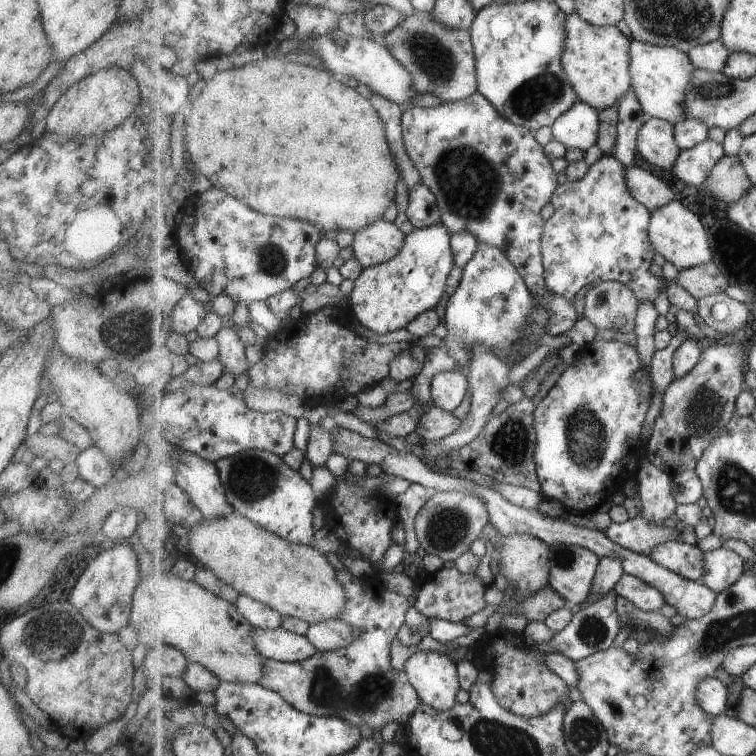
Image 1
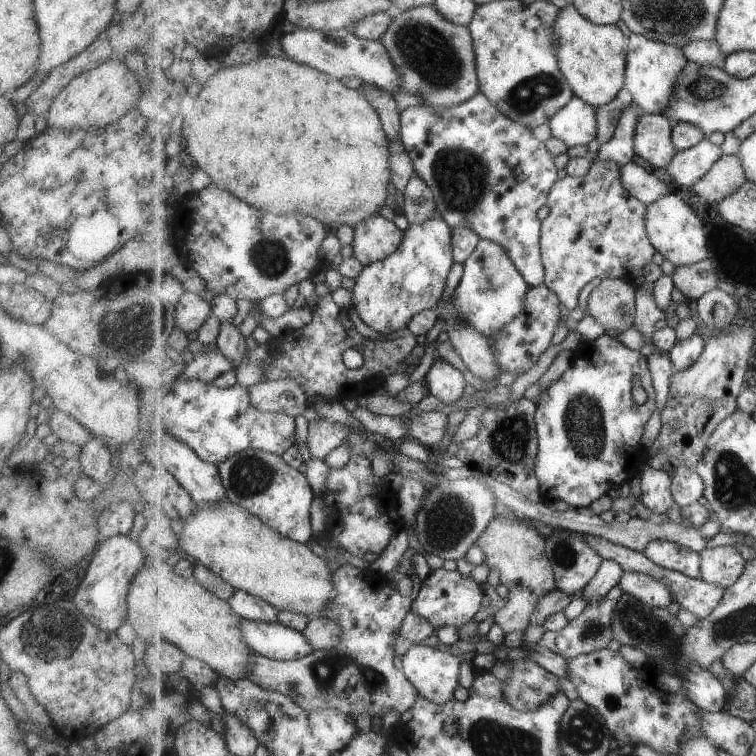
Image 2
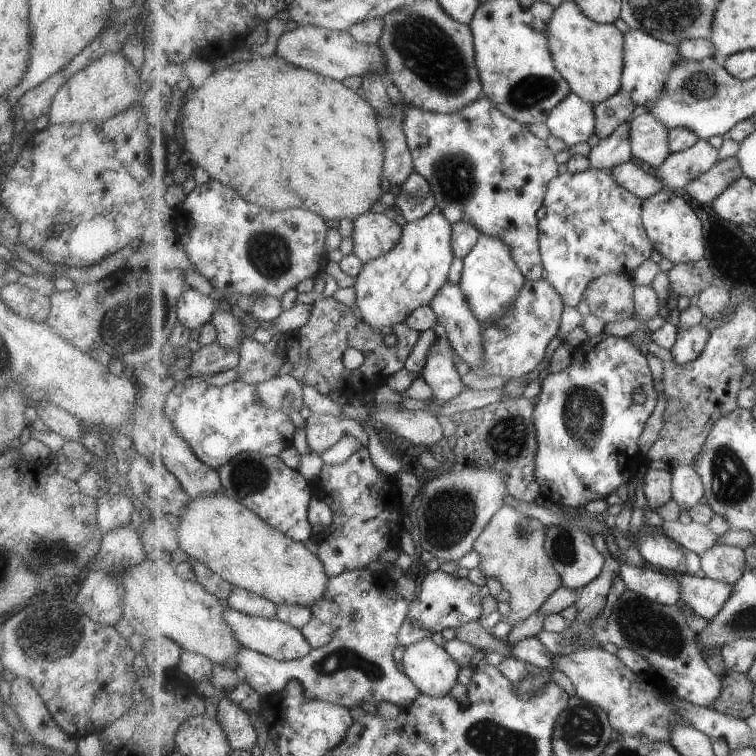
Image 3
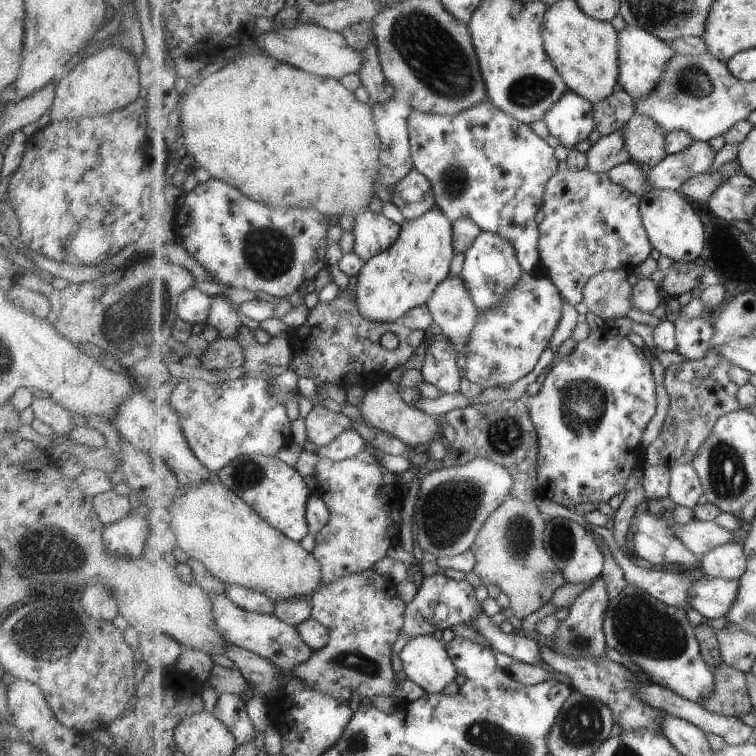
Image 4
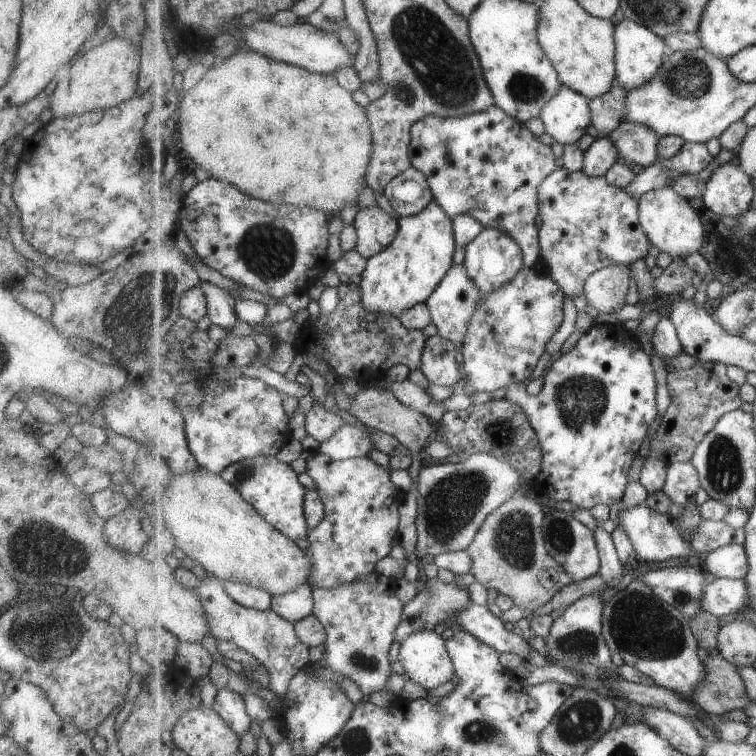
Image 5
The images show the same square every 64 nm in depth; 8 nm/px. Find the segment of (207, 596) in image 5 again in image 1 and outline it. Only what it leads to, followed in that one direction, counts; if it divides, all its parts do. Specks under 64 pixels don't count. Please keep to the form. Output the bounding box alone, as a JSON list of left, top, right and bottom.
[255,627,318,663]

